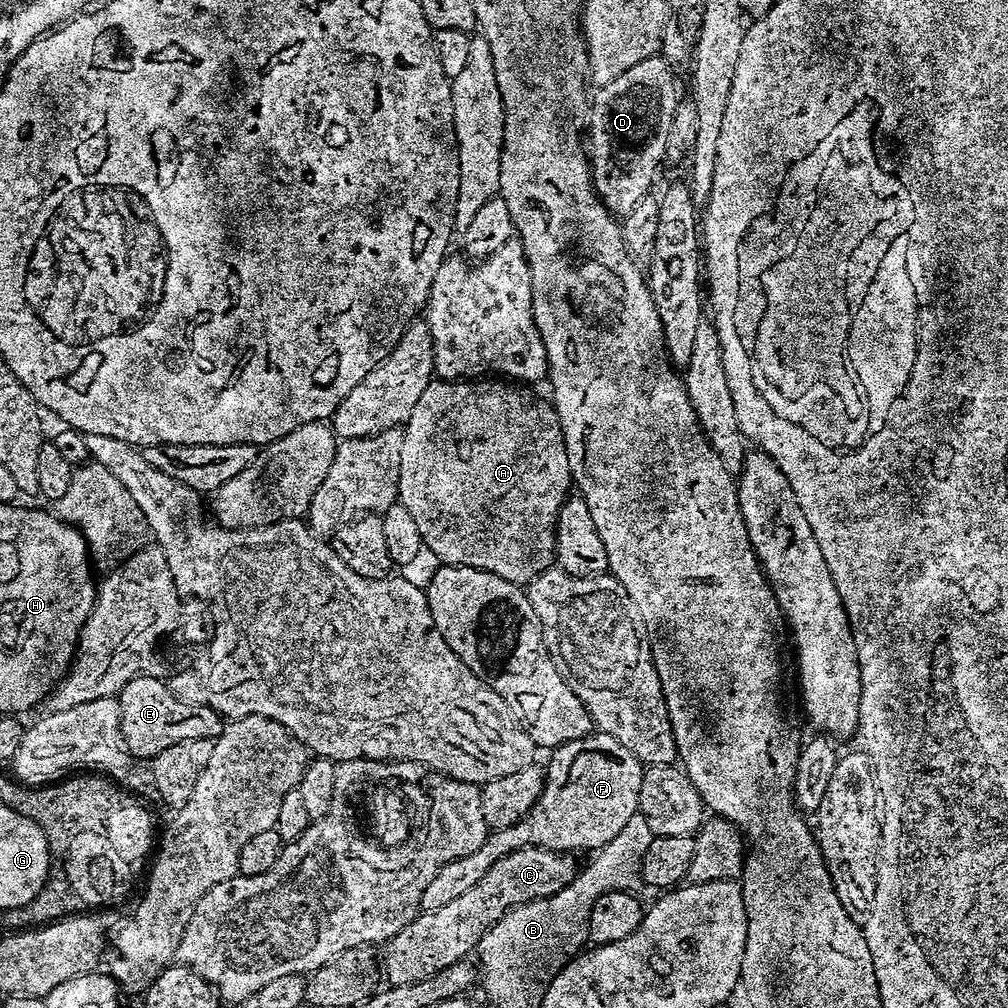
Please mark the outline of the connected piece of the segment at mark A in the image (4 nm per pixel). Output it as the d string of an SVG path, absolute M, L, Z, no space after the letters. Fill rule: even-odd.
M433 379L432 383L426 386L426 390L422 390L408 423L403 425L402 470L398 497L399 503L404 504L406 510L410 510L410 518L414 518L418 525L421 545L427 551L429 548L440 559L441 565L457 564L486 570L498 574L498 578L506 578L511 584L521 586L528 585L535 576L540 576L547 568L553 567L556 559L556 520L573 487L572 471L558 414L547 399L532 400L527 391L531 392L527 387L517 386L512 382L453 382Z

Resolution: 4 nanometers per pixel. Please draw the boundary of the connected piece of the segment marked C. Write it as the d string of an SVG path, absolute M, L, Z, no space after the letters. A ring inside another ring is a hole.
M533 846L531 848L519 848L510 854L506 854L490 870L486 872L478 882L478 886L472 886L459 898L454 898L447 906L438 906L433 912L421 911L414 922L407 924L397 936L390 941L390 949L396 955L400 968L404 971L403 979L411 982L413 980L425 980L440 970L446 970L448 966L454 966L460 960L468 960L477 951L480 940L491 930L499 920L512 908L520 904L528 904L532 900L547 899L556 895L566 887L578 875L578 865L572 861L571 855L556 852L552 848Z

